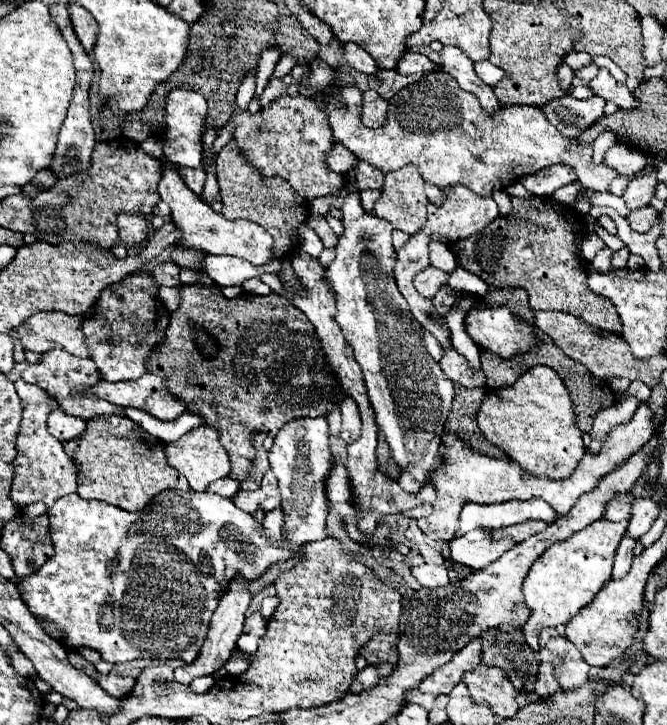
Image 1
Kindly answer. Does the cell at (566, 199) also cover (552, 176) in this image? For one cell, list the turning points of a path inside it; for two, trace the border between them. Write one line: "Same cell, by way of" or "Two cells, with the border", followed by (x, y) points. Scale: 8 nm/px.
Two cells, with the border (552, 196), (552, 194), (557, 189), (559, 189), (559, 187), (571, 184), (573, 181), (577, 180)

